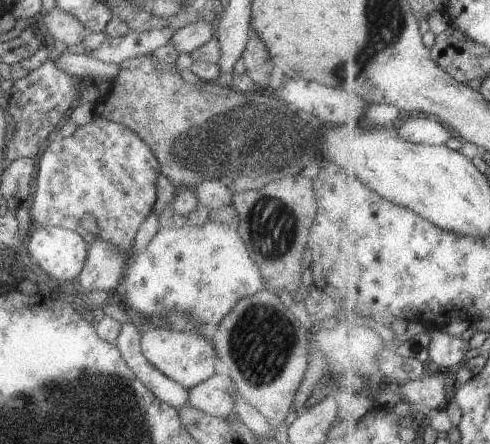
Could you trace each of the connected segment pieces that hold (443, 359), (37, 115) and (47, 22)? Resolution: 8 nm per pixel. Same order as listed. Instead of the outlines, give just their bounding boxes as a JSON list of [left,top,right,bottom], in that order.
[[430,328,469,371],[3,59,81,160],[38,7,87,47]]

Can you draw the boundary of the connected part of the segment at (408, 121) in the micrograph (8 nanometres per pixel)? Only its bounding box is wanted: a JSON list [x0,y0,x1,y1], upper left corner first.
[397,114,451,146]

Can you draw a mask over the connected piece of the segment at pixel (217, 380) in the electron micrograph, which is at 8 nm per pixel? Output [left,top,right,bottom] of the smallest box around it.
[187,375,236,419]

